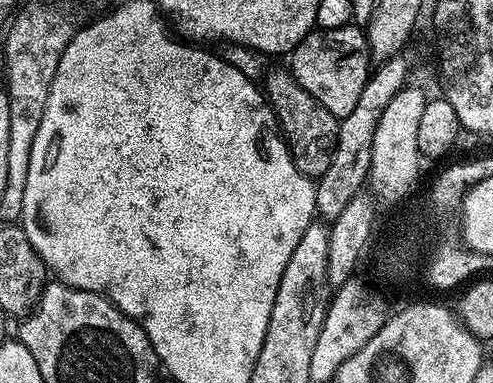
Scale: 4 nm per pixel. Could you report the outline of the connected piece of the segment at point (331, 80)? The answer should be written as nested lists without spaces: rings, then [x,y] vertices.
[[[352,26],[329,27],[326,31],[314,29],[291,52],[291,60],[293,59],[291,70],[293,76],[299,81],[299,85],[303,85],[303,89],[307,89],[307,93],[311,93],[311,97],[315,97],[315,101],[319,101],[319,105],[323,105],[323,109],[327,109],[327,113],[334,115],[338,121],[343,117],[347,117],[347,113],[351,113],[351,109],[355,109],[359,97],[363,94],[363,85],[367,85],[371,74],[371,62],[369,63],[371,52],[369,50],[369,40],[366,32],[360,26]]]

